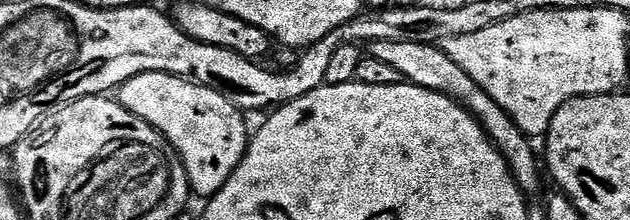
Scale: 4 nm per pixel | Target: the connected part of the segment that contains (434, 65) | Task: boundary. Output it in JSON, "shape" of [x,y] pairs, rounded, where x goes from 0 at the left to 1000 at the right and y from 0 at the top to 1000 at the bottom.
{"shape":[[[595,191],[584,205],[583,250],[613,300],[621,300],[637,341],[638,368],[713,436],[724,473],[730,473],[751,527],[787,673],[790,705],[802,727],[803,755],[814,786],[816,827],[829,877],[841,882],[840,873],[857,864],[862,782],[856,759],[854,695],[851,709],[844,664],[840,659],[844,655],[841,623],[827,605],[814,541],[741,332],[729,318],[729,300],[722,300],[722,282],[716,282],[716,264],[703,245],[698,209],[665,191]]]}

